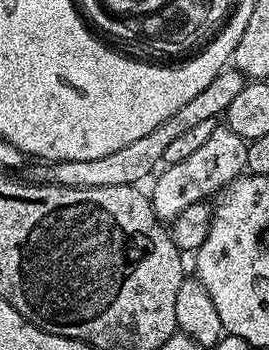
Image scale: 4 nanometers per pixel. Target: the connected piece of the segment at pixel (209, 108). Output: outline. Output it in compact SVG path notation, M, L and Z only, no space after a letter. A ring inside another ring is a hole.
M224 69L212 81L212 85L208 85L208 89L200 89L200 93L196 93L196 97L192 97L192 101L187 101L181 109L176 109L176 113L172 113L164 125L156 125L152 133L132 141L132 145L124 145L124 149L116 149L116 153L107 153L105 157L95 157L93 161L38 161L33 164L35 167L25 168L25 178L68 189L104 189L108 185L132 187L141 184L141 179L149 180L155 174L154 166L162 163L164 152L172 140L178 139L187 129L193 129L197 123L225 116L228 105L232 105L232 100L238 96L243 85L244 77L239 71Z

